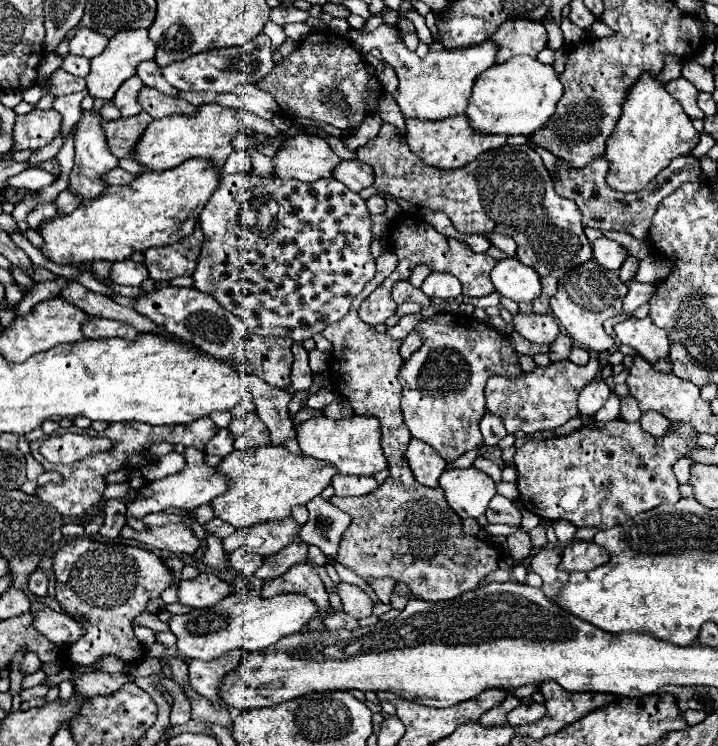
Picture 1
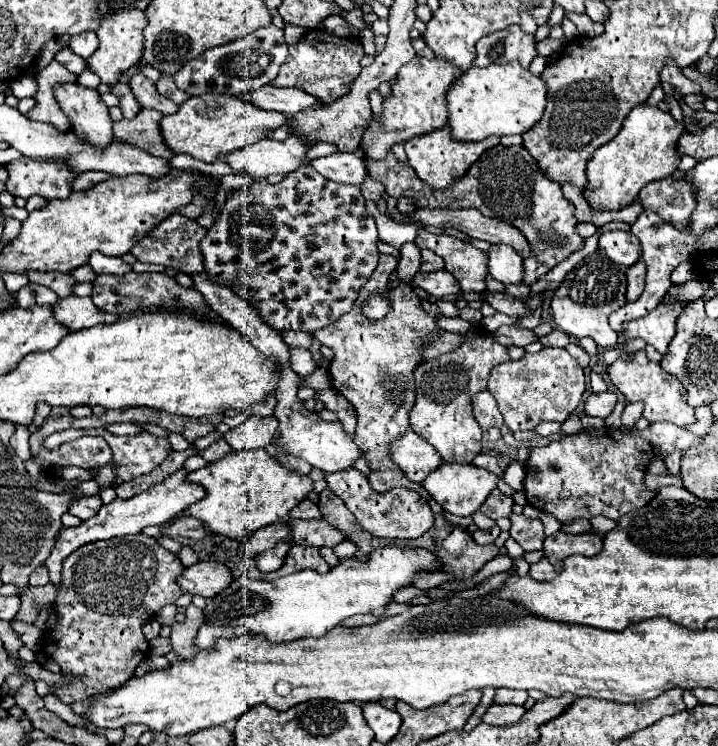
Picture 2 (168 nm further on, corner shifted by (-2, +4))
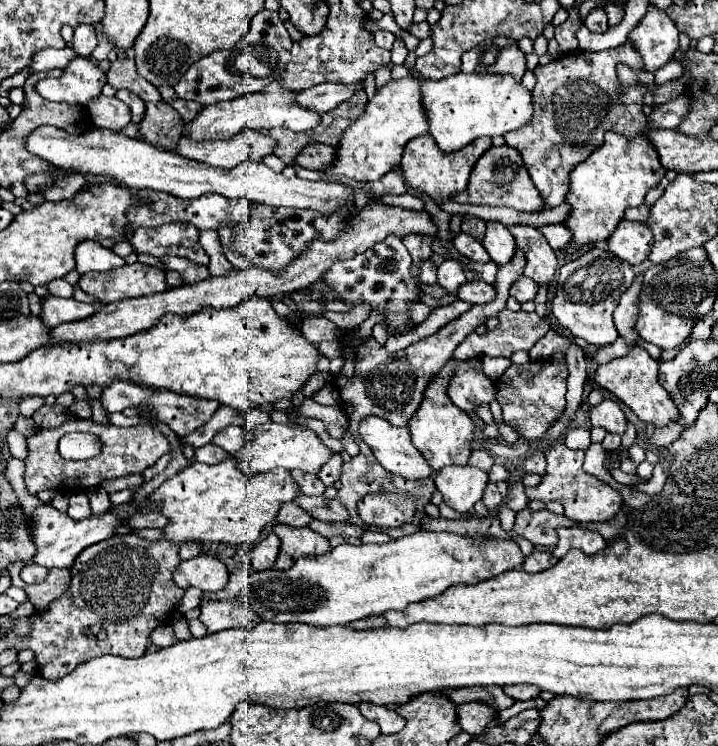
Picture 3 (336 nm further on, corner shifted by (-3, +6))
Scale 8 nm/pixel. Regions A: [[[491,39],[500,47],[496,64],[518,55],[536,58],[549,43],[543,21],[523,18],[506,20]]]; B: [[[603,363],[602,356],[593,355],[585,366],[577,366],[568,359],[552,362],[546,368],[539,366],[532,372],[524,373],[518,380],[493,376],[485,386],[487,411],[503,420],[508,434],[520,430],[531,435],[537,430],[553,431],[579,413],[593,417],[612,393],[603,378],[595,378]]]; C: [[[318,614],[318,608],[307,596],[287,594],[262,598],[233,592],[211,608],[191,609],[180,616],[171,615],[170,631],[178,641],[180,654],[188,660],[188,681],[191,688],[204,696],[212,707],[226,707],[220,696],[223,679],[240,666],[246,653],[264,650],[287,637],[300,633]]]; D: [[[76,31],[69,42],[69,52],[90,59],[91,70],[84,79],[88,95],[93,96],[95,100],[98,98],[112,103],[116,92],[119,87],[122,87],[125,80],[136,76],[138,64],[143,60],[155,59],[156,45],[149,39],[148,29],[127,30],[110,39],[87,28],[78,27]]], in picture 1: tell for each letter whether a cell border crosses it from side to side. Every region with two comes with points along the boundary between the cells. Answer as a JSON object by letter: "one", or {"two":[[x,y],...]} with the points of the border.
{"A":"one","B":{"two":[[595,378],[591,379],[577,394],[577,408],[580,412]]},"C":{"two":[[245,653],[236,649],[209,661],[195,658],[188,661]]},"D":{"two":[[110,39],[101,53],[89,58]]}}

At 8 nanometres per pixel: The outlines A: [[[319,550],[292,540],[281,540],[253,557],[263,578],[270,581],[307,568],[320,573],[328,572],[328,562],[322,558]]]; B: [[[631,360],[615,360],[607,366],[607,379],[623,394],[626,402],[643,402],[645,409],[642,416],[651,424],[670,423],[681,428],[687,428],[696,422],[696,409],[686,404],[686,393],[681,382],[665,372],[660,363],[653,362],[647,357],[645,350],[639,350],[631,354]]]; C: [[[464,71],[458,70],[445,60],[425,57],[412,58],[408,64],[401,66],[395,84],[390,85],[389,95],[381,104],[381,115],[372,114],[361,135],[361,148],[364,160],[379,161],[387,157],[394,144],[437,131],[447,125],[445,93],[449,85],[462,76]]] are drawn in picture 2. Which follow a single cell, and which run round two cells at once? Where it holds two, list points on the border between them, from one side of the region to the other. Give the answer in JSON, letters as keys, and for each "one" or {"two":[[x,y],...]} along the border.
{"A":{"two":[[290,540],[288,550],[284,555],[284,561],[276,569],[263,574]]},"B":"one","C":"one"}

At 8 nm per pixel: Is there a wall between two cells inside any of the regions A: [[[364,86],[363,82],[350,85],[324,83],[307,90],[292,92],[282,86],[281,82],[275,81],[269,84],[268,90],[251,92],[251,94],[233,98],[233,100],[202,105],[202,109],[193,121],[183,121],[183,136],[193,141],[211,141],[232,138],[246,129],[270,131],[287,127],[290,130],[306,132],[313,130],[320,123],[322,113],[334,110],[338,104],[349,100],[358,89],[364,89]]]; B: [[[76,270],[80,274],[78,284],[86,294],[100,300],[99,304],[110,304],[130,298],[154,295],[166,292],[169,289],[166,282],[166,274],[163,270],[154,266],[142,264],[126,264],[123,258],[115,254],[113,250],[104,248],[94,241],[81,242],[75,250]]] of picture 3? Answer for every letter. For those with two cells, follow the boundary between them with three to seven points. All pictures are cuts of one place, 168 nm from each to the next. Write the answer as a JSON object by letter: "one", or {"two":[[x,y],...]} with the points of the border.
{"A":{"two":[[294,92],[292,98],[296,102],[305,109],[312,110],[319,115]]},"B":{"two":[[126,264],[113,269],[87,272],[80,275]]}}

